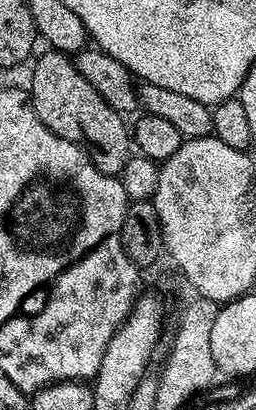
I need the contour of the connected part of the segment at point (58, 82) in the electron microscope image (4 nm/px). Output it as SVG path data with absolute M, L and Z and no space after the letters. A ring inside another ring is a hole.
M46 52L38 62L33 62L28 84L28 96L40 123L48 131L81 145L100 171L121 174L132 156L132 133L127 118L104 103L96 87L80 75L77 64L65 52Z

